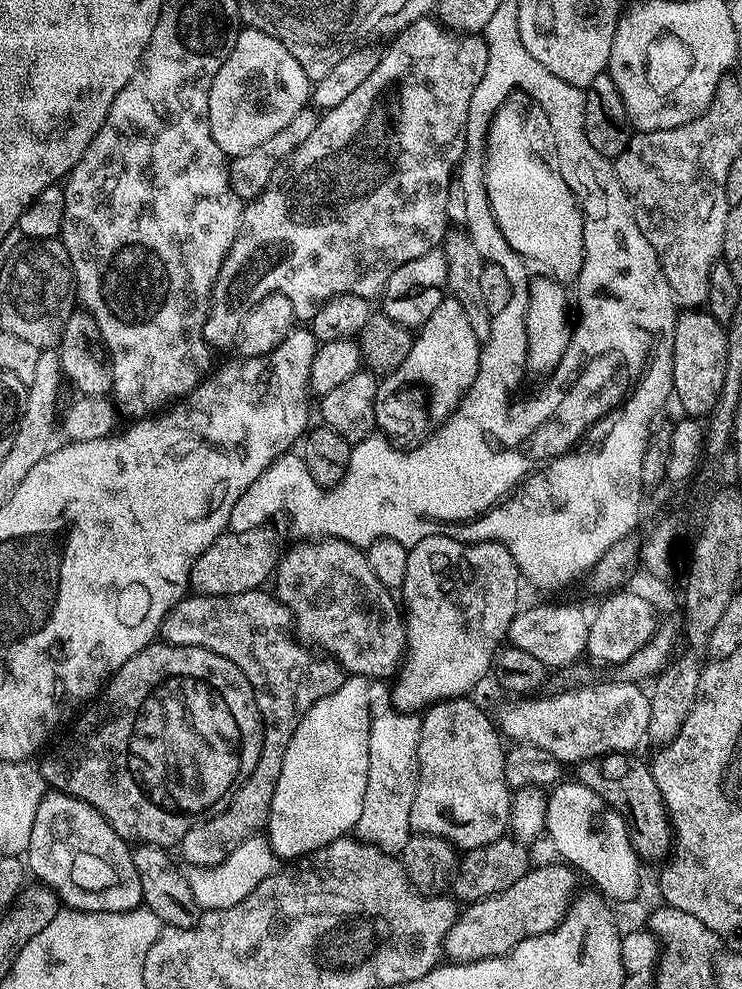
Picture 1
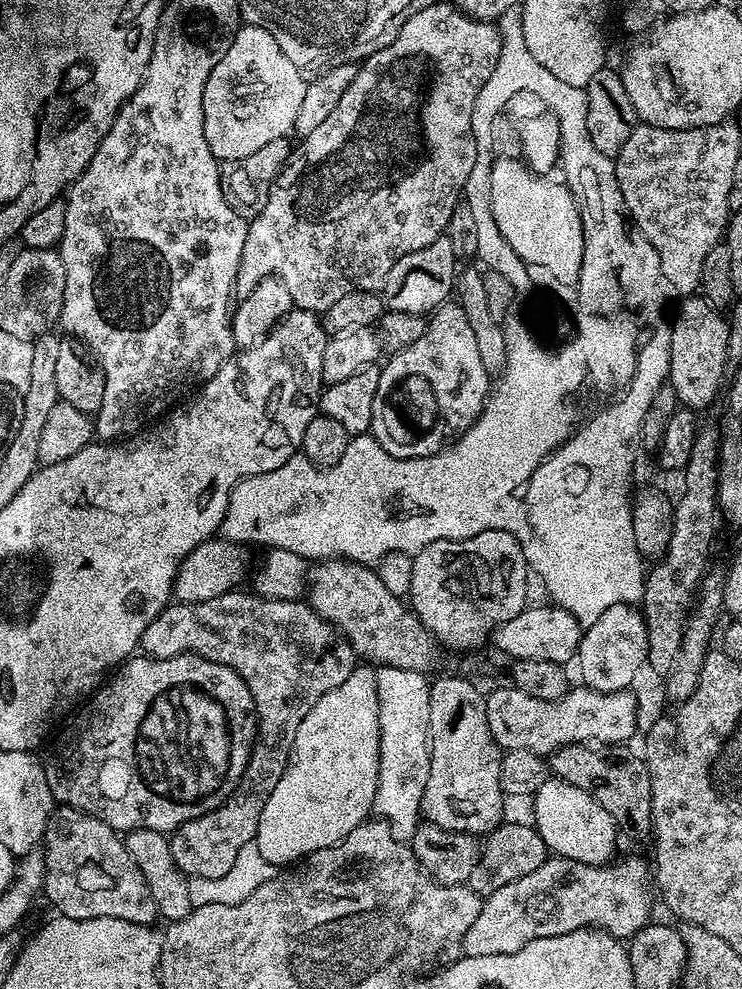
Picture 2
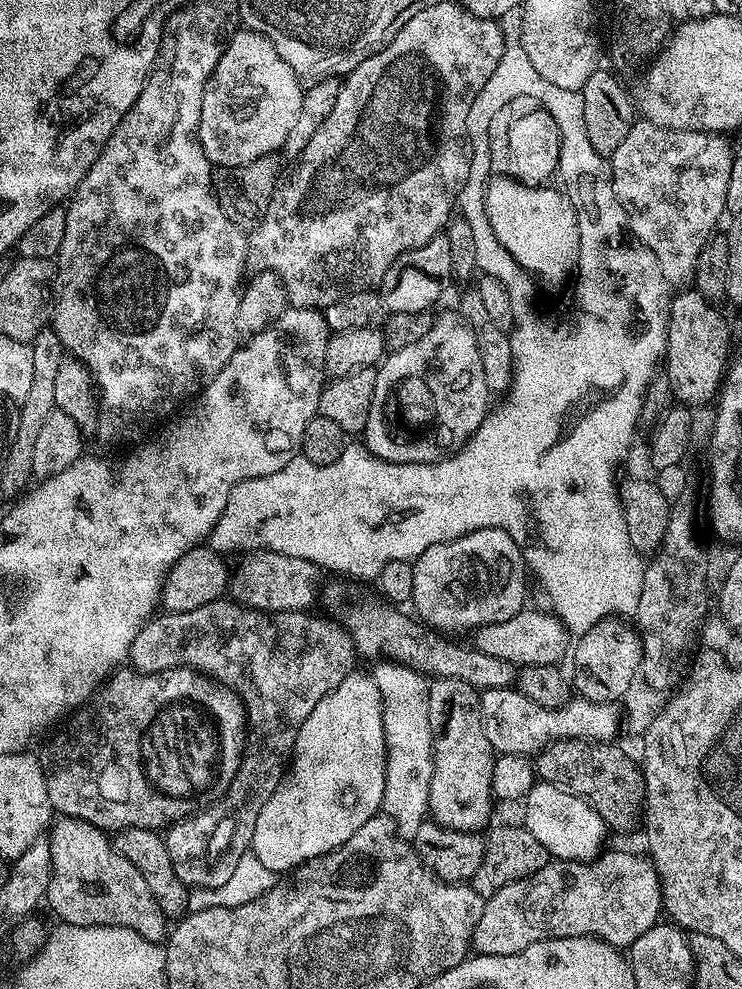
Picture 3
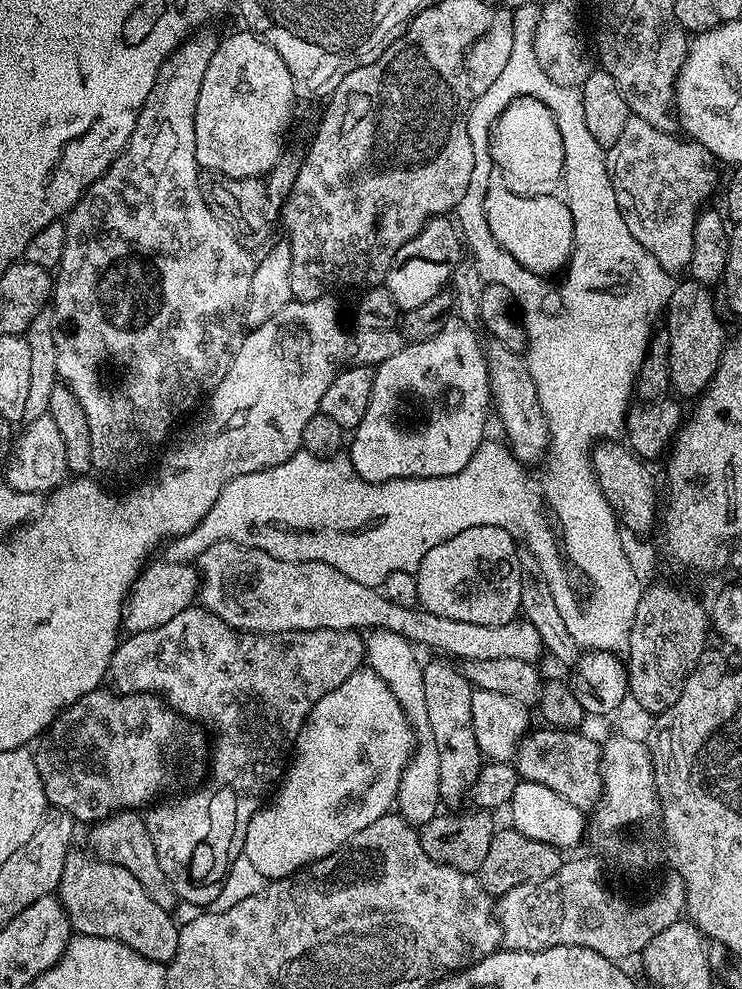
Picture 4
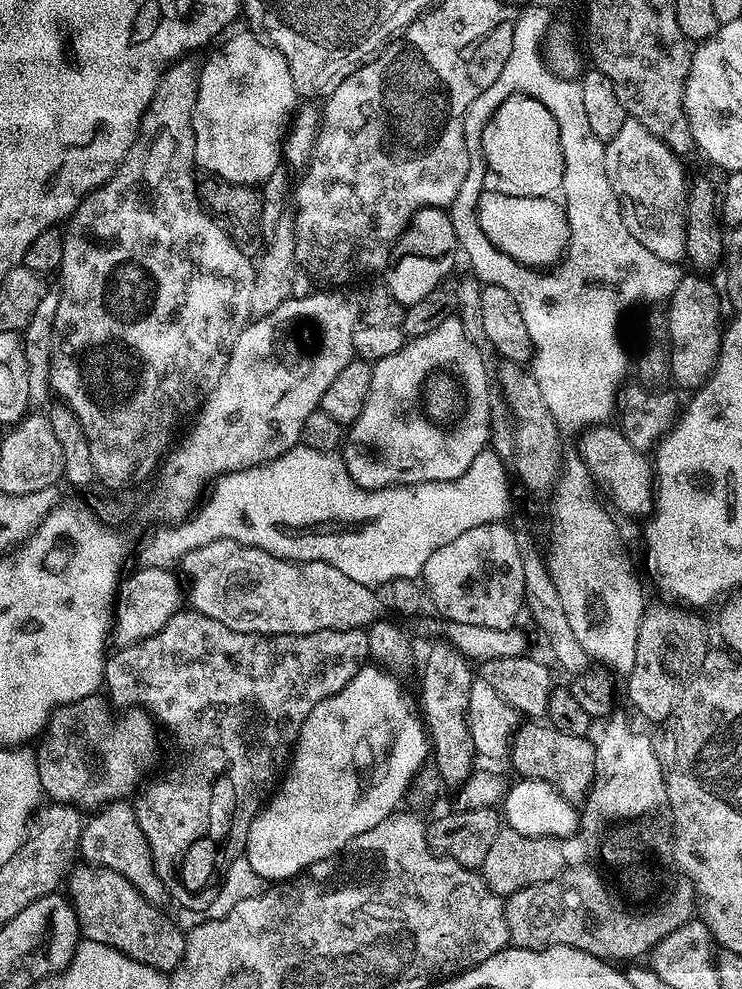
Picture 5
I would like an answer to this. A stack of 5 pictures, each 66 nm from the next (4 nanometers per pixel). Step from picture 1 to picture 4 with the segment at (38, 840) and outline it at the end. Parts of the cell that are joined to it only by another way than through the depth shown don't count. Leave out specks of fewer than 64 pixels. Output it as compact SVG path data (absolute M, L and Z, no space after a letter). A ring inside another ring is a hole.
M73 850L68 853L58 889L73 929L82 936L114 938L130 946L130 950L142 954L142 958L167 965L178 950L180 933L173 913L158 906L158 902L154 902L154 898L142 890L138 878L134 878L130 870L97 860L87 851L84 852Z

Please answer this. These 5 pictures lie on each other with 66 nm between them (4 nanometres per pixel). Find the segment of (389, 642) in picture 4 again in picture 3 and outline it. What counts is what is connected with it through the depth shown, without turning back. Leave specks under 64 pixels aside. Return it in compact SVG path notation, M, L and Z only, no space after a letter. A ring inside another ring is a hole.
M391 658L381 659L370 672L370 678L378 686L380 697L384 702L384 736L388 746L386 764L386 790L382 805L383 815L391 818L396 831L405 840L415 841L420 827L429 819L430 778L432 777L432 731L430 730L430 702L428 701L429 681L424 673L416 672L403 662Z

